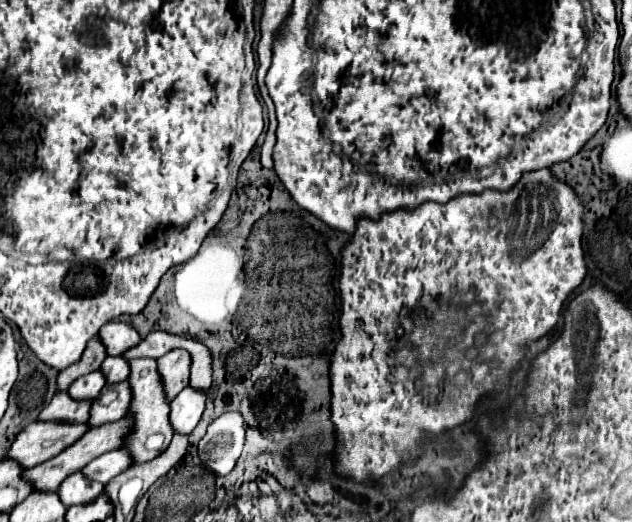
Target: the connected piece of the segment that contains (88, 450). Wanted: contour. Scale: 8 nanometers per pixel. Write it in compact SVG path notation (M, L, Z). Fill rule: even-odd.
M122 418L118 422L112 422L112 424L106 424L106 426L98 426L98 430L88 430L76 444L72 444L70 448L66 448L62 454L58 454L56 458L50 458L34 468L28 468L22 472L22 478L26 482L32 484L34 492L42 490L42 492L56 492L62 484L64 478L68 478L70 474L78 472L82 466L86 466L86 462L92 462L94 458L98 458L100 454L106 454L110 450L116 450L122 446L124 442L124 436L130 432L130 420L128 418Z

